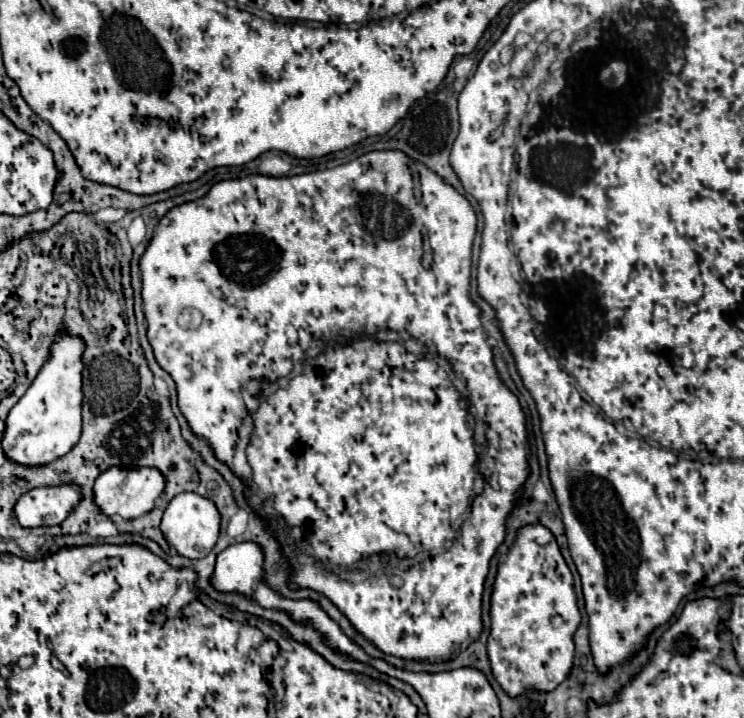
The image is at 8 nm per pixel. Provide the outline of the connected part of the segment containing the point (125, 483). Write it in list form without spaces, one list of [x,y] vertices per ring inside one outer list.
[[[110,468],[102,472],[94,484],[94,504],[108,518],[120,516],[124,520],[134,520],[154,508],[154,502],[162,490],[164,490],[164,478],[154,468],[138,468],[138,470]]]

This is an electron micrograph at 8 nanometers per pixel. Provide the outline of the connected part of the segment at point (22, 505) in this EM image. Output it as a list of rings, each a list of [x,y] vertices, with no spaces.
[[[72,484],[60,488],[34,488],[14,504],[14,516],[22,528],[56,526],[72,512],[78,500],[80,492]]]

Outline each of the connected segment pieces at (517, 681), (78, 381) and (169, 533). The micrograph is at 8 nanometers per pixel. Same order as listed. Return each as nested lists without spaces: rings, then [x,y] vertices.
[[[520,528],[506,562],[498,566],[490,616],[492,630],[488,638],[488,658],[494,678],[510,698],[518,698],[528,690],[552,692],[570,676],[580,610],[572,574],[548,528]]]
[[[60,336],[52,346],[52,358],[42,366],[32,386],[14,404],[6,418],[2,436],[4,454],[20,466],[46,466],[68,454],[80,438],[82,428],[82,356],[84,342],[76,336]]]
[[[182,492],[170,500],[170,504],[164,510],[160,530],[168,542],[168,546],[176,548],[180,556],[186,558],[204,558],[216,544],[218,532],[220,532],[220,514],[216,506],[194,492]]]

